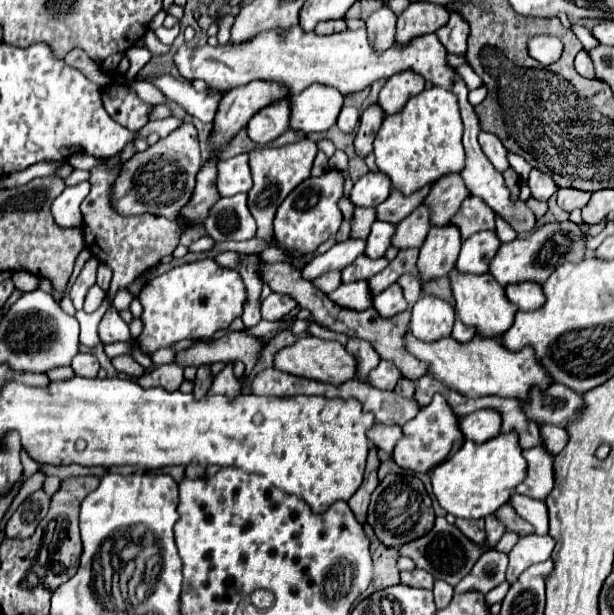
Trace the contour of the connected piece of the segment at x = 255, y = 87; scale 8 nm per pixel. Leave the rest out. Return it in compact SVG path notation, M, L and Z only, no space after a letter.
M251 81L227 91L215 115L215 129L211 135L213 149L225 147L229 139L241 131L257 111L285 97L289 97L287 89L281 83L271 81Z

